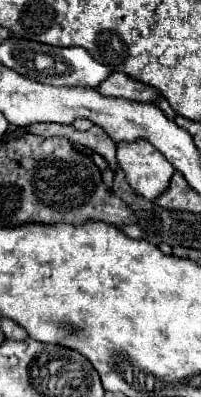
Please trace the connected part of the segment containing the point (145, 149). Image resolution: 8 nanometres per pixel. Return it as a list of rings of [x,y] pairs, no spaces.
[[[146,139],[118,143],[118,163],[128,185],[144,199],[154,199],[168,187],[174,167]]]

